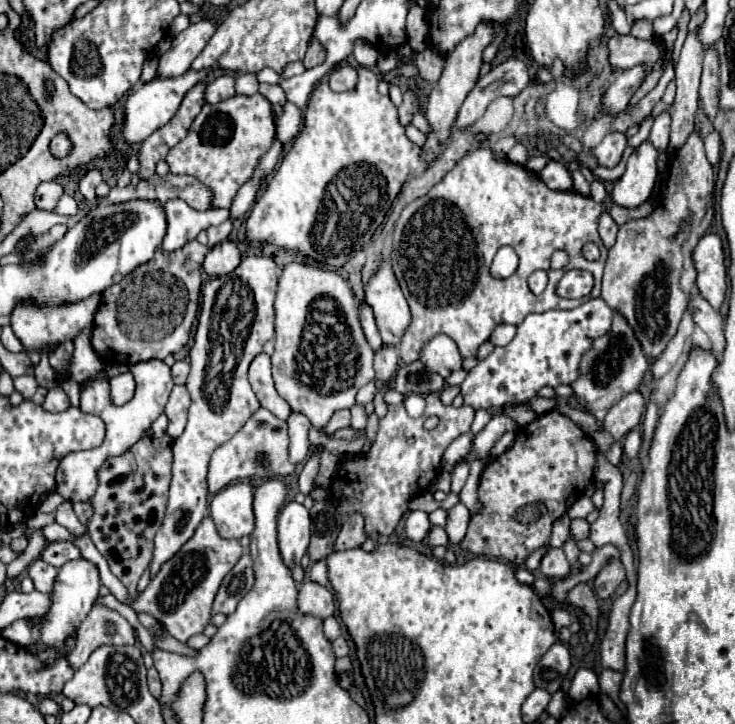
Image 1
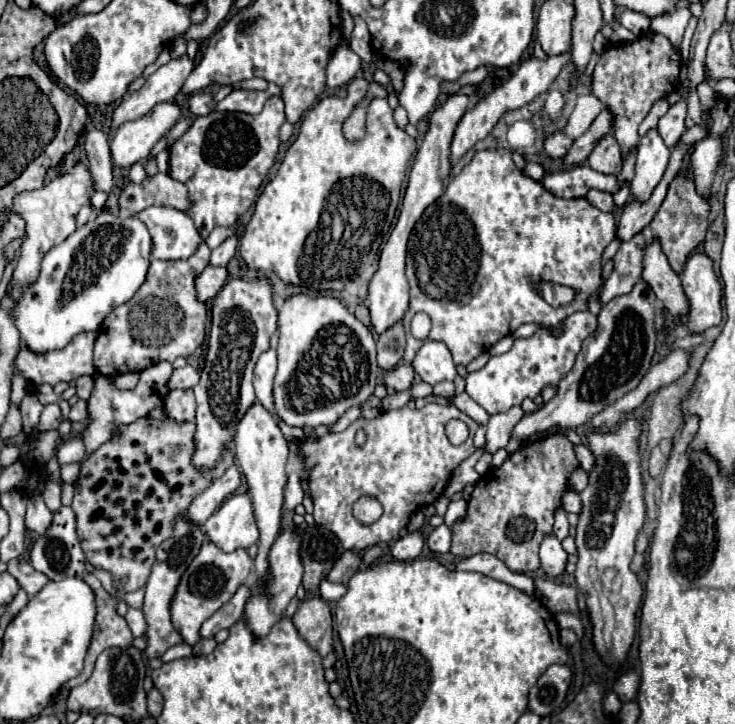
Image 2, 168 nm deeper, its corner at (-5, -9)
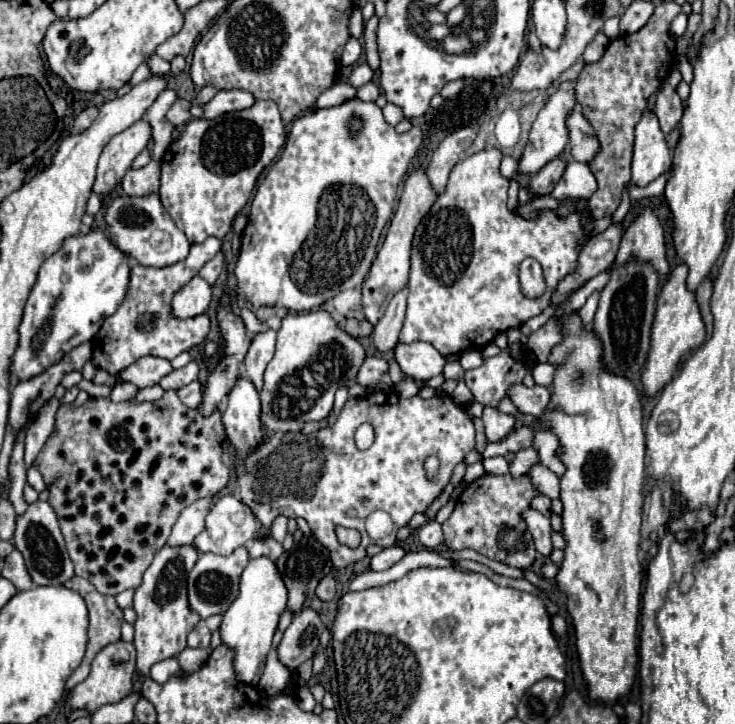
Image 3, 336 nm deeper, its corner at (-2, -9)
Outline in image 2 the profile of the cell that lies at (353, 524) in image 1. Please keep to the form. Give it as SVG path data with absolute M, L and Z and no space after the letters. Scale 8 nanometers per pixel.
M345 550L345 552L343 552L343 556L341 556L341 558L335 562L335 566L331 568L331 572L329 572L327 580L345 584L345 582L353 576L353 572L359 568L359 564L361 564L361 556L359 556L359 552Z

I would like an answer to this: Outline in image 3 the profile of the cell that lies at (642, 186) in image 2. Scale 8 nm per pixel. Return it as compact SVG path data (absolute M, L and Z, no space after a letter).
M644 110L634 128L634 158L632 158L632 184L646 186L672 166L672 152L666 136L660 130L654 112Z

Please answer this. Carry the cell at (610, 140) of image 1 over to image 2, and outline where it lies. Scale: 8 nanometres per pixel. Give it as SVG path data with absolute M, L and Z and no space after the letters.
M613 134L603 136L597 146L593 148L593 152L587 158L589 166L601 174L611 174L611 176L619 176L621 168L623 168L623 152L615 140Z

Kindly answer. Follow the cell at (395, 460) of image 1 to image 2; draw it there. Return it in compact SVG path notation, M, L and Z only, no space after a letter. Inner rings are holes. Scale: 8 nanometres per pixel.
M433 402L425 404L421 410L403 406L399 410L383 412L381 418L359 418L343 432L327 434L317 442L305 440L301 450L309 466L315 522L337 534L343 548L353 552L363 552L369 546L397 540L399 528L409 522L411 514L433 504L445 492L451 472L473 454L473 434L477 426L475 420L453 404L439 406ZM451 418L459 418L469 426L469 440L461 446L453 446L443 434L443 424ZM357 428L363 428L367 434L363 446L355 442ZM361 496L371 496L383 506L383 516L371 526L363 526L353 518L353 504Z

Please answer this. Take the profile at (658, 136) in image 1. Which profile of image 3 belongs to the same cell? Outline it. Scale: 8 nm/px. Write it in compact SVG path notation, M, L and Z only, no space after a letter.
M674 66L674 68L668 72L668 76L664 78L662 90L660 90L660 94L656 96L654 114L658 116L660 128L662 128L664 134L670 134L670 132L676 128L676 124L678 124L682 112L684 112L682 100L680 100L680 96L676 94L676 86L678 86L680 80L682 80L682 76L680 76L678 68Z

